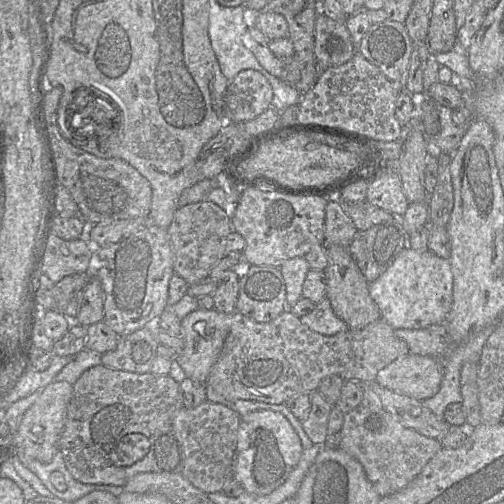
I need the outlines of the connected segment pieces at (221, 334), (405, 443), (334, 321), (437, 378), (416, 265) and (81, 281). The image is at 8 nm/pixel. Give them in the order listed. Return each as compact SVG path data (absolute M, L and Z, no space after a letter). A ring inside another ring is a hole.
M197 308L181 320L181 337L184 341L184 348L176 356L176 359L186 377L206 385L209 372L221 353L233 323L233 315L234 313L225 314L215 309L202 310Z
M369 384L359 385L362 389L362 401L354 410L344 414L337 448L361 463L376 492L384 497L404 489L443 446L436 439L404 427L383 408Z
M327 297L316 304L311 313L299 319L312 331L325 336L333 336L349 330L348 325L334 313Z
M408 353L380 370L375 381L393 392L423 401L438 393L442 379L441 360Z
M405 247L392 265L374 282L369 283L372 300L380 310L381 318L394 330L427 329L447 316L453 302L453 275L450 261L429 250L419 252Z
M83 272L71 274L55 283L56 310L64 316L76 317L83 289L90 279L91 275Z

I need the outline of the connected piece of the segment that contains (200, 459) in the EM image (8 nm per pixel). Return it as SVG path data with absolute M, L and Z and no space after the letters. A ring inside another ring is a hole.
M207 399L195 408L181 408L174 416L173 429L184 453L182 475L196 488L206 494L219 492L225 482L233 476L237 435L241 417L231 408Z

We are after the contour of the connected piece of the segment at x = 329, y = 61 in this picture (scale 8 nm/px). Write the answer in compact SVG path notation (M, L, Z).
M323 13L315 21L314 54L320 70L345 64L357 52L345 23L336 22Z

